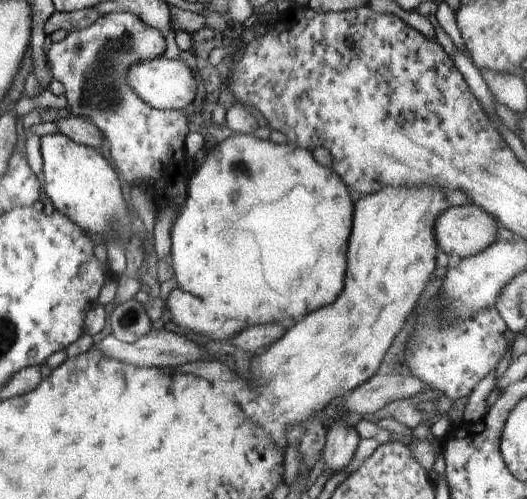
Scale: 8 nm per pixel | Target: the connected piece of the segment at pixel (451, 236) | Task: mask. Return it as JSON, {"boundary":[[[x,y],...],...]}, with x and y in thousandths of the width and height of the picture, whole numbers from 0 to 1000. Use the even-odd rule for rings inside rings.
{"boundary":[[[879,411],[844,419],[825,443],[824,479],[829,497],[865,521],[901,513],[949,479],[945,445],[907,413]]]}

